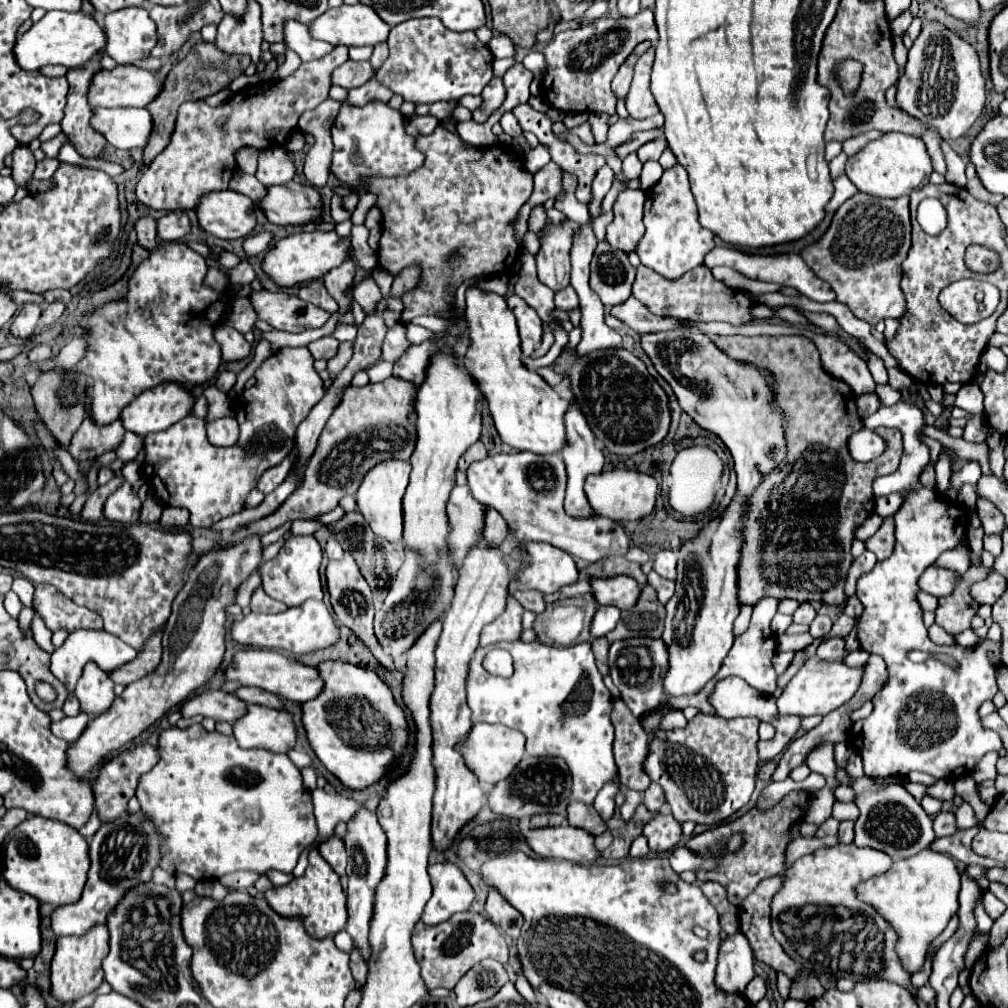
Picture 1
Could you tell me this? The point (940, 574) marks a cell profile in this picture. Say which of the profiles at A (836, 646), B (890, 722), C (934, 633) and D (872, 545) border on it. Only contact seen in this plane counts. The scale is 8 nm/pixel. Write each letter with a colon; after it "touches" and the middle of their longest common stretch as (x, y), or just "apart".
A: apart
B: touches (921, 575)
C: apart
D: apart

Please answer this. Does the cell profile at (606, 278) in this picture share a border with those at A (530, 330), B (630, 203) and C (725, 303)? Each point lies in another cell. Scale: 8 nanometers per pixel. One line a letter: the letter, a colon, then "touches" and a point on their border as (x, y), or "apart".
A: apart
B: touches (616, 247)
C: touches (633, 282)

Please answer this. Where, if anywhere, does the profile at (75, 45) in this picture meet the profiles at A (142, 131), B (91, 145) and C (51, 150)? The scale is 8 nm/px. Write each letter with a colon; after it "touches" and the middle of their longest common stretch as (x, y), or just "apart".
A: apart
B: touches (86, 62)
C: apart

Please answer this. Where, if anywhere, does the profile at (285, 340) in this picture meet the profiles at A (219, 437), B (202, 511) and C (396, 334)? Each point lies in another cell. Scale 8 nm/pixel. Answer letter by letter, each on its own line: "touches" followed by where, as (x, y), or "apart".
A: apart
B: touches (289, 346)
C: apart

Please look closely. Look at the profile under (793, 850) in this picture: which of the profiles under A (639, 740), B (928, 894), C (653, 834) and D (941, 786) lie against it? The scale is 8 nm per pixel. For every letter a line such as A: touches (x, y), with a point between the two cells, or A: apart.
A: apart
B: apart
C: apart
D: apart

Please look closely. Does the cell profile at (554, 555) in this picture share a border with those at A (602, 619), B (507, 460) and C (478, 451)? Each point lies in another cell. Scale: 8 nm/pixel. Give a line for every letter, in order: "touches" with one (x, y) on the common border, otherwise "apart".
A: apart
B: touches (553, 546)
C: apart

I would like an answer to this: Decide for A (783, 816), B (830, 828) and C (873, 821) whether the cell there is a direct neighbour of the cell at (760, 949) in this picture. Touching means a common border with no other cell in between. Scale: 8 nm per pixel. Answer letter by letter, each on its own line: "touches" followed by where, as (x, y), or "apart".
A: touches (756, 886)
B: apart
C: apart

